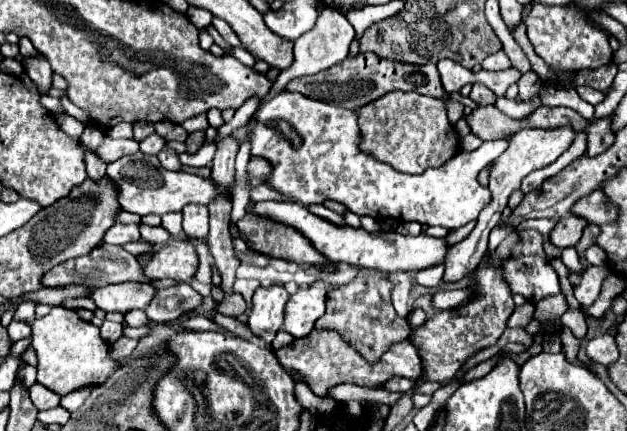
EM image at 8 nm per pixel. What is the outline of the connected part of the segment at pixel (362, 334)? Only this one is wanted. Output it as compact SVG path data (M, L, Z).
M363 270L353 282L339 286L329 294L329 304L325 316L321 316L315 322L315 330L333 330L337 332L351 348L355 348L367 362L375 364L381 360L381 356L397 342L407 340L405 336L405 318L399 318L393 310L389 300L389 280L381 276L379 272Z

